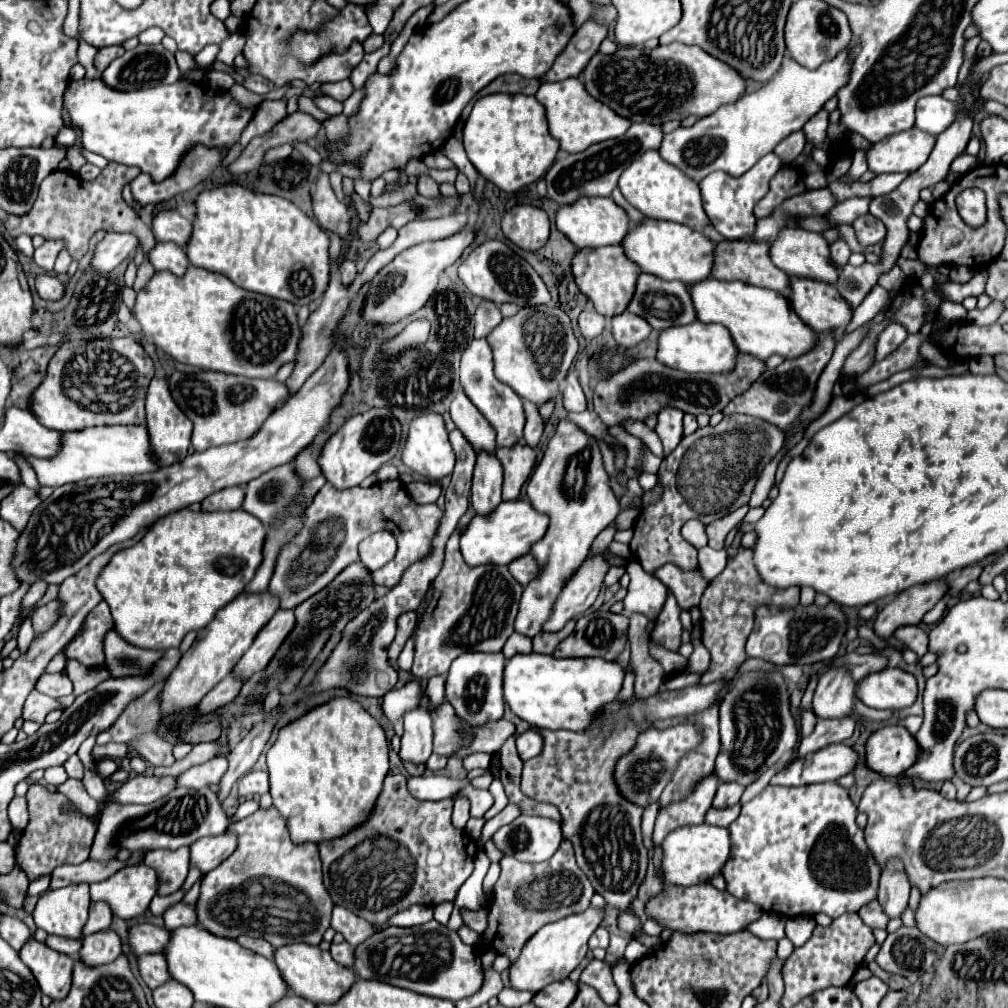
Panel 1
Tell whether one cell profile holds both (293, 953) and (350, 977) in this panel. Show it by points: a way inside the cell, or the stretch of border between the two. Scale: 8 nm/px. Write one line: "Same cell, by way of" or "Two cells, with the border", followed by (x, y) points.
Same cell, by way of (322, 970)

